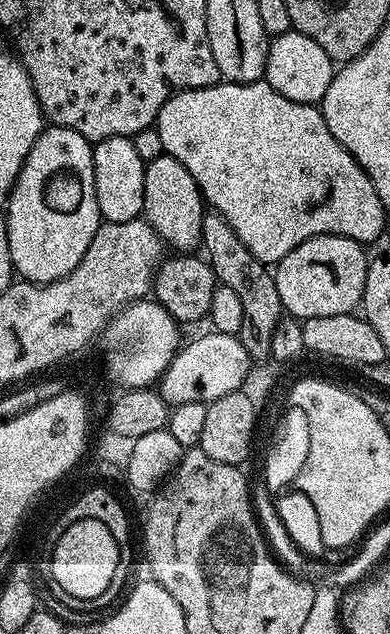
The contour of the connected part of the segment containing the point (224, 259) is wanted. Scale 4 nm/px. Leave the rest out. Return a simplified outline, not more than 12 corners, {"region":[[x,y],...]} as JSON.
{"region":[[204,212],[202,252],[241,299],[237,335],[270,358],[285,316],[274,272],[219,213]]}

